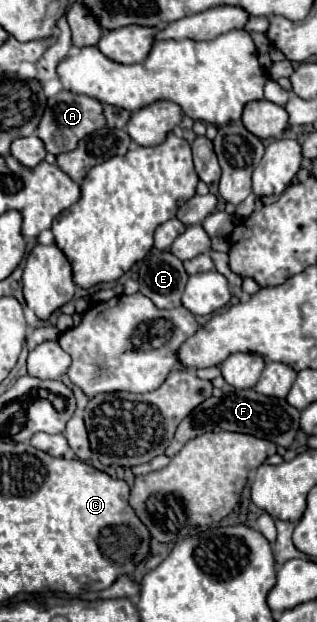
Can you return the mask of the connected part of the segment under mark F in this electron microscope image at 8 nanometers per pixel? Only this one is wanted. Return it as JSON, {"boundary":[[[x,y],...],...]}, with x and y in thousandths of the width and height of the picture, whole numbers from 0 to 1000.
{"boundary":[[[735,627],[710,633],[703,640],[653,640],[640,650],[628,650],[558,688],[546,711],[527,717],[521,733],[552,733],[577,714],[615,701],[634,701],[647,695],[666,695],[678,685],[697,691],[729,691],[729,695],[767,695],[792,698],[849,711],[868,711],[886,720],[912,720],[943,695],[943,669],[950,662],[905,650],[905,643],[886,640],[849,640],[830,633],[811,633],[804,627]]]}

